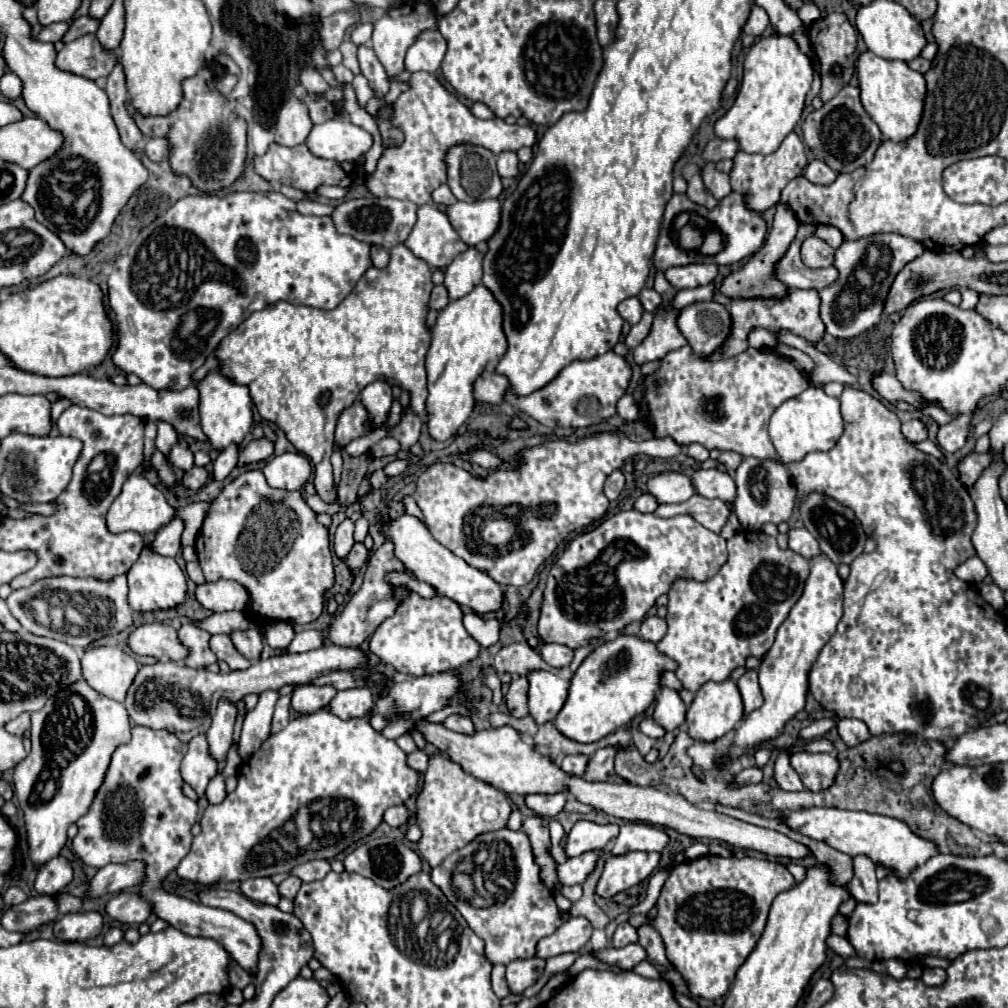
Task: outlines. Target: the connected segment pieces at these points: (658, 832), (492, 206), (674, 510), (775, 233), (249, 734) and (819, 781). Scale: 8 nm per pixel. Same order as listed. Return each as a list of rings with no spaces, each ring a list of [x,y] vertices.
[[[628,822],[620,828],[618,836],[612,842],[612,854],[620,856],[632,850],[644,850],[644,852],[662,852],[662,848],[668,844],[668,834],[662,828],[656,828],[652,824],[642,822]]]
[[[484,200],[484,202],[454,202],[446,208],[446,216],[460,238],[474,246],[478,242],[488,240],[498,224],[500,224],[500,202]]]
[[[694,494],[690,500],[680,504],[660,504],[654,512],[660,518],[672,518],[678,514],[688,514],[696,522],[700,522],[704,528],[712,530],[714,534],[720,534],[726,518],[730,516],[730,508],[726,502],[714,498],[704,498],[700,494]]]
[[[778,202],[778,204],[776,204],[774,224],[772,224],[766,244],[748,260],[748,264],[746,264],[744,268],[740,268],[738,272],[730,274],[730,276],[722,282],[722,286],[720,286],[722,294],[726,294],[726,296],[730,296],[730,298],[756,298],[756,296],[762,296],[762,298],[776,298],[776,296],[778,296],[778,298],[780,298],[780,296],[784,296],[786,286],[774,278],[774,266],[776,266],[776,262],[784,256],[784,252],[788,250],[792,238],[796,236],[798,224],[800,224],[800,222],[796,220],[792,208],[786,206],[786,204],[782,204],[782,202]]]
[[[266,690],[260,694],[258,704],[246,712],[244,724],[242,724],[242,734],[238,742],[238,752],[242,760],[246,762],[260,746],[262,742],[270,736],[270,724],[272,724],[272,712],[278,700],[278,690]]]
[[[800,750],[790,754],[790,766],[800,774],[800,780],[808,790],[822,792],[834,784],[840,762],[836,754],[824,754],[824,752],[814,754]]]

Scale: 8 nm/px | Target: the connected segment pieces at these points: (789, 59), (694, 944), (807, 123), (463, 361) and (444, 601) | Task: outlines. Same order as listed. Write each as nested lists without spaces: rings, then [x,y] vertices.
[[[768,36],[766,40],[758,40],[746,52],[744,78],[736,102],[714,124],[714,134],[722,140],[736,140],[742,152],[772,154],[798,124],[810,86],[810,58],[800,52],[792,36]]]
[[[706,856],[706,858],[686,860],[680,866],[676,866],[672,870],[670,878],[666,880],[666,884],[660,892],[660,898],[656,902],[656,906],[658,906],[656,918],[648,920],[646,914],[638,914],[638,916],[630,916],[628,922],[634,928],[650,924],[662,936],[668,960],[672,962],[676,972],[680,972],[688,992],[694,998],[698,996],[698,998],[716,1000],[728,992],[728,988],[736,976],[736,970],[744,964],[744,960],[750,956],[756,942],[760,940],[760,936],[766,928],[766,922],[768,922],[768,912],[770,912],[772,900],[780,892],[790,890],[794,884],[796,884],[794,876],[788,872],[786,866],[782,866],[778,862],[770,862],[766,858]]]
[[[844,86],[832,100],[824,102],[820,110],[810,112],[802,124],[802,134],[816,158],[824,160],[836,172],[852,172],[866,166],[882,142],[882,132],[862,108],[856,86]]]
[[[476,286],[470,294],[450,302],[440,310],[432,328],[432,346],[426,356],[428,370],[428,432],[434,440],[448,440],[470,418],[474,408],[474,382],[486,370],[490,360],[498,362],[506,350],[502,332],[502,308],[486,286]]]
[[[410,594],[410,598],[400,602],[394,616],[386,618],[372,634],[370,652],[394,666],[396,672],[424,676],[460,668],[478,656],[480,644],[466,632],[462,624],[462,610],[456,602],[444,596],[426,600],[418,594]]]

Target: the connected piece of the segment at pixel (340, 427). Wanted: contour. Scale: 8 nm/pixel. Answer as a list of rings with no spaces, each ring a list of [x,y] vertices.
[[[356,398],[356,402],[352,402],[348,408],[344,408],[342,414],[338,416],[334,442],[336,442],[336,446],[344,448],[352,440],[356,440],[364,434],[370,434],[372,430],[374,428],[368,424],[368,412],[366,412],[364,404],[360,402],[360,398]]]

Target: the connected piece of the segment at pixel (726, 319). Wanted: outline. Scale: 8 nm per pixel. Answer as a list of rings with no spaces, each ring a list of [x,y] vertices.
[[[698,302],[680,310],[678,326],[692,350],[698,356],[708,358],[724,346],[732,330],[732,318],[718,302]]]

